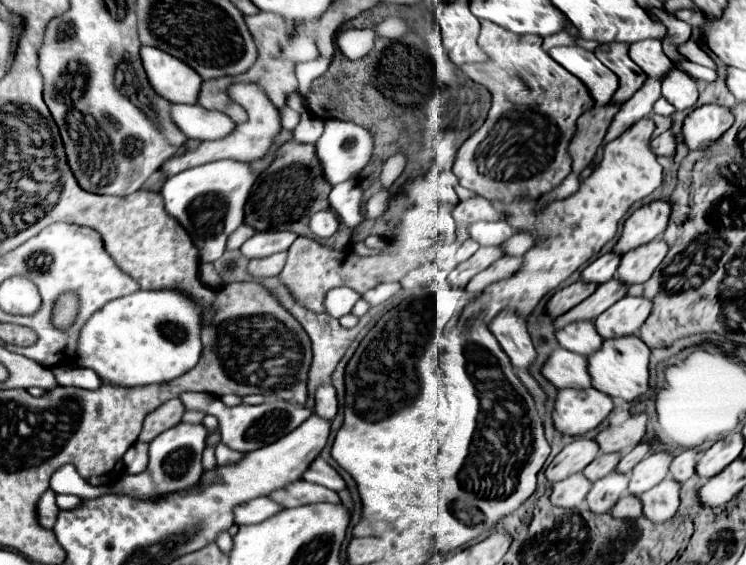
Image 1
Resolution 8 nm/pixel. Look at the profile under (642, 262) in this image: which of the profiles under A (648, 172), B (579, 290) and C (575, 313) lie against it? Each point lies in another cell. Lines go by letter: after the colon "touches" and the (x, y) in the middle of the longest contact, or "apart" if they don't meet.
A: apart
B: apart
C: touches (622, 282)

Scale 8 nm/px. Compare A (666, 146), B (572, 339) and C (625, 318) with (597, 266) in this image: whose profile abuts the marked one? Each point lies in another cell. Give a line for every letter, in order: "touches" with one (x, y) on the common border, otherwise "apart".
A: apart
B: apart
C: apart

